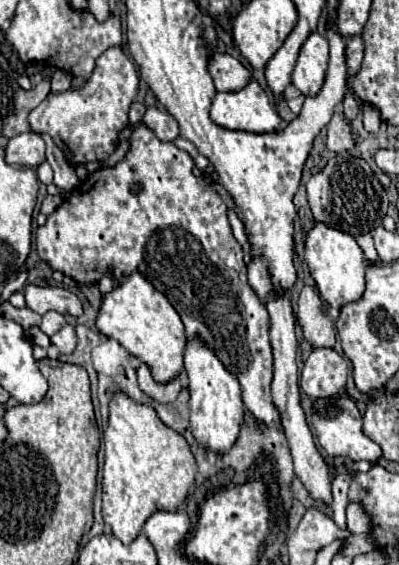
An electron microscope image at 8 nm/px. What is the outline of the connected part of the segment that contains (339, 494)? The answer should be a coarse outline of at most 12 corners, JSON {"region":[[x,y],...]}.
{"region":[[370,462],[332,466],[334,522],[346,528],[346,506],[350,480],[366,472]]}

